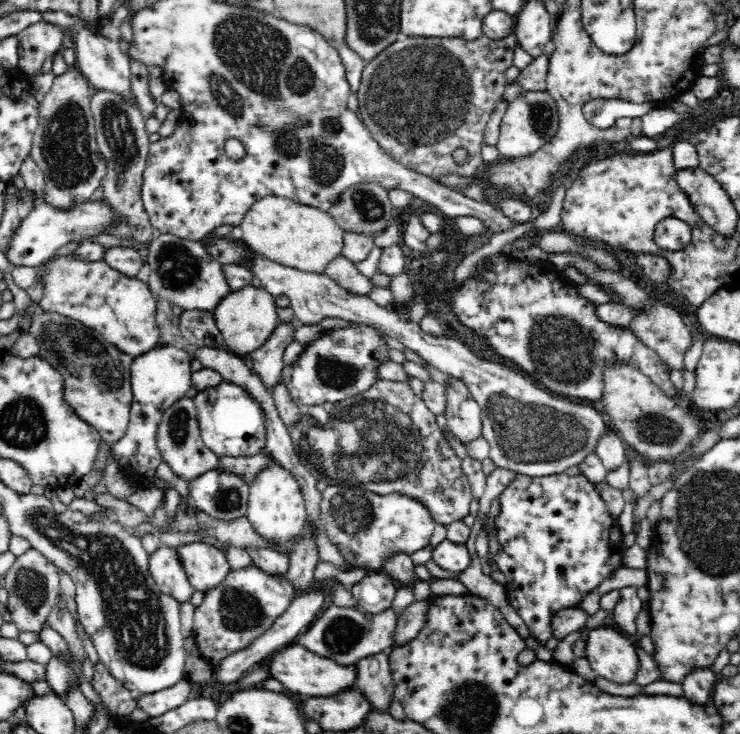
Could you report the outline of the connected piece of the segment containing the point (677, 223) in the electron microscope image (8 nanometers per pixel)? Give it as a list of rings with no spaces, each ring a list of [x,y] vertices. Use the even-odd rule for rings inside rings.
[[[666,217],[659,220],[654,240],[665,251],[679,251],[690,247],[691,226],[683,220]]]

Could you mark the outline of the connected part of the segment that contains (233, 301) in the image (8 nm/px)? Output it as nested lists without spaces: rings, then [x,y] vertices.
[[[245,286],[236,292],[224,296],[218,306],[214,308],[214,318],[217,328],[221,331],[225,343],[230,351],[237,355],[246,355],[261,348],[277,328],[280,320],[276,313],[275,295],[270,294],[266,289]]]

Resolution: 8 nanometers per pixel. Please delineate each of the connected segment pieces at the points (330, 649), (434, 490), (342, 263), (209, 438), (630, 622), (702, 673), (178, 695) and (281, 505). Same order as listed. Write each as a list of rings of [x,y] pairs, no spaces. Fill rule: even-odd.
[[[328,605],[309,628],[300,633],[295,642],[324,658],[338,664],[356,665],[359,660],[371,658],[374,654],[387,652],[393,648],[394,630],[398,626],[400,613],[392,607],[378,614],[367,613],[361,608],[343,608]]]
[[[376,379],[368,393],[356,394],[336,404],[329,413],[329,420],[321,424],[308,417],[298,418],[294,426],[288,426],[294,449],[300,459],[314,473],[330,483],[341,486],[361,485],[378,495],[397,492],[421,502],[438,523],[447,527],[456,520],[463,520],[469,514],[473,496],[469,480],[462,471],[462,462],[450,447],[442,429],[436,423],[436,415],[414,394],[407,382]]]
[[[342,254],[328,263],[325,273],[340,287],[355,295],[366,296],[374,287],[372,280],[356,269],[354,261]]]
[[[223,380],[214,388],[202,390],[193,399],[200,436],[204,444],[219,458],[222,456],[254,456],[266,444],[266,419],[261,403],[244,388]]]
[[[627,586],[619,590],[618,604],[614,608],[614,622],[618,624],[620,631],[632,639],[637,636],[636,616],[641,612],[642,600],[638,597],[637,586]]]
[[[711,667],[698,668],[698,670],[690,672],[682,680],[683,697],[698,706],[709,703],[719,677],[712,671]]]
[[[183,678],[170,688],[153,692],[152,694],[136,695],[138,707],[148,713],[150,718],[162,716],[168,710],[182,706],[184,702],[194,699],[192,681]]]
[[[275,463],[265,472],[261,471],[249,485],[249,501],[245,517],[250,521],[251,527],[267,540],[276,552],[287,554],[294,548],[296,538],[306,525],[306,508],[300,485],[294,479],[294,475]]]

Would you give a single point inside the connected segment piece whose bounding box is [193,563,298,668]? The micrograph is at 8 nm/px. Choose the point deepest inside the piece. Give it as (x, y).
(246, 603)

